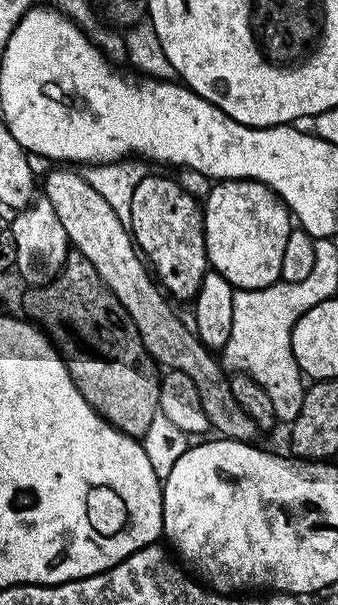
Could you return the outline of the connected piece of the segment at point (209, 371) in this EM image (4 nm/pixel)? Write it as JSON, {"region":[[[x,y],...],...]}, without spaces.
{"region":[[[52,168],[42,178],[42,196],[50,200],[50,208],[58,212],[58,220],[62,220],[62,228],[66,228],[71,249],[86,256],[86,260],[94,264],[106,288],[110,288],[110,292],[118,296],[118,304],[130,312],[130,320],[134,320],[134,328],[138,328],[138,336],[142,336],[146,352],[150,352],[156,363],[168,370],[186,372],[186,376],[194,380],[194,388],[198,388],[209,427],[216,430],[219,437],[235,442],[255,443],[258,431],[254,420],[250,420],[238,400],[234,400],[234,392],[230,392],[228,383],[229,375],[221,359],[200,342],[199,336],[190,329],[187,321],[184,323],[176,315],[175,308],[171,306],[173,303],[146,265],[130,230],[123,226],[101,193],[87,183],[85,175],[74,170],[77,169]]]}

